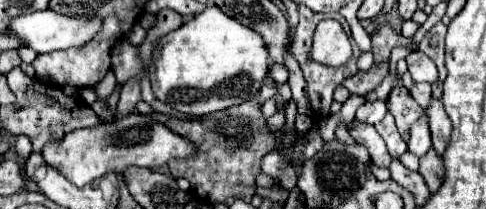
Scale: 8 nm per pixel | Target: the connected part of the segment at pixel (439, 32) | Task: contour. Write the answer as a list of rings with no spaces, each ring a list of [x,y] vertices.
[[[438,23],[434,25],[422,39],[420,43],[420,51],[426,53],[436,65],[438,65],[438,71],[440,71],[440,79],[447,77],[447,69],[444,67],[444,37],[447,34],[447,26]]]

